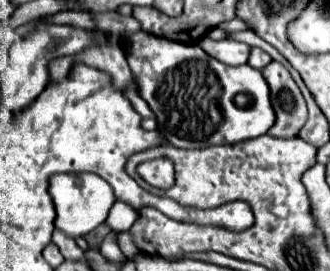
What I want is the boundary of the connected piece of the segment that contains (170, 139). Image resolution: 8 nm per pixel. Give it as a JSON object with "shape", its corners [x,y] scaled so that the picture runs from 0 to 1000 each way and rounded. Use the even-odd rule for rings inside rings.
{"shape":[[[415,114],[385,144],[385,225],[409,284],[421,351],[445,373],[445,387],[470,417],[476,476],[488,483],[500,520],[524,542],[609,550],[639,535],[706,535],[724,520],[803,498],[833,454],[833,410],[815,358],[815,314],[797,292],[791,262],[767,255],[761,240],[688,247],[670,225],[633,210],[603,166],[561,166],[542,151],[482,144],[482,137],[445,129],[439,114]],[[718,351],[748,358],[742,395],[724,395],[712,380]]]}

